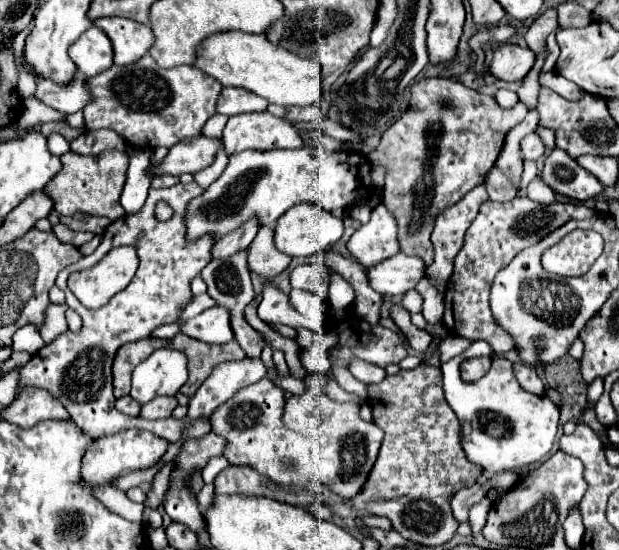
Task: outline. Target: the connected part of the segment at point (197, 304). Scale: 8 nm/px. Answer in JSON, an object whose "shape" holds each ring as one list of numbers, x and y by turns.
{"shape":[[200,294,200,296,194,296,192,298,192,302,182,310,182,318,184,320,188,320,188,318,194,318,194,316,198,316,200,312,204,312,204,310,208,310,210,306,214,306,216,302,208,296,208,294]]}

